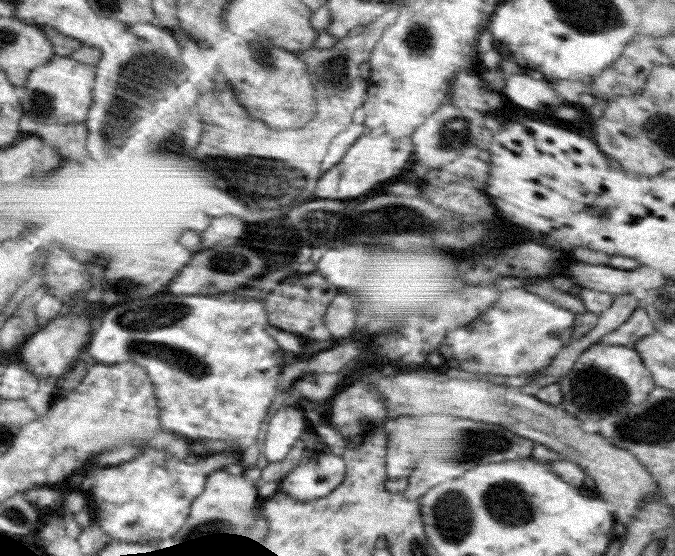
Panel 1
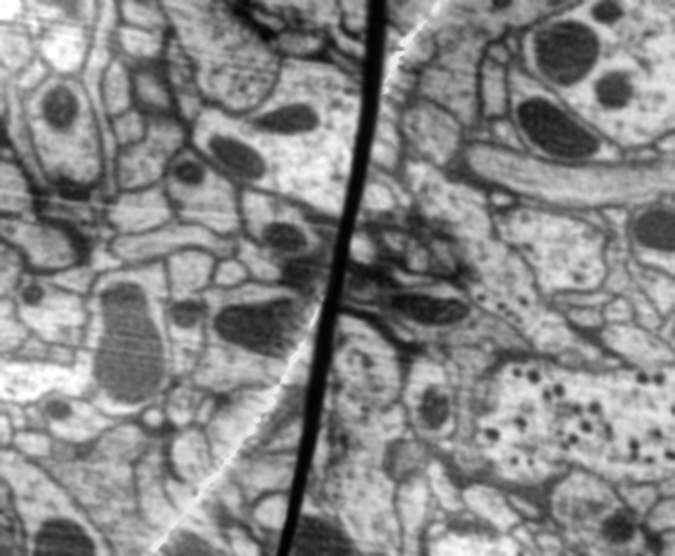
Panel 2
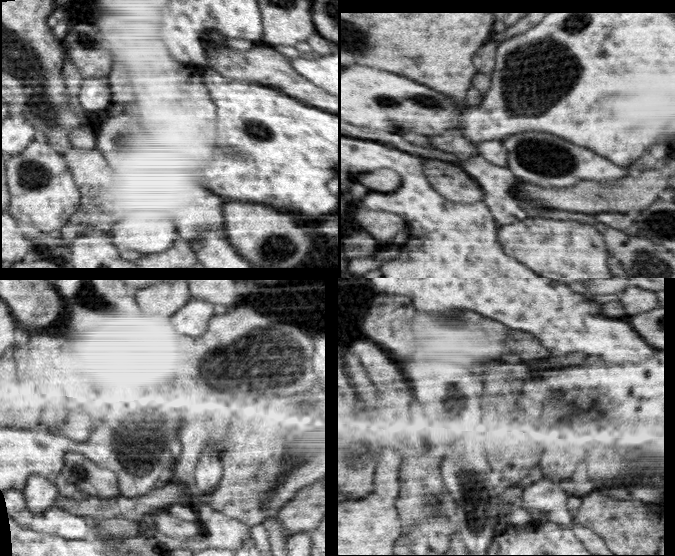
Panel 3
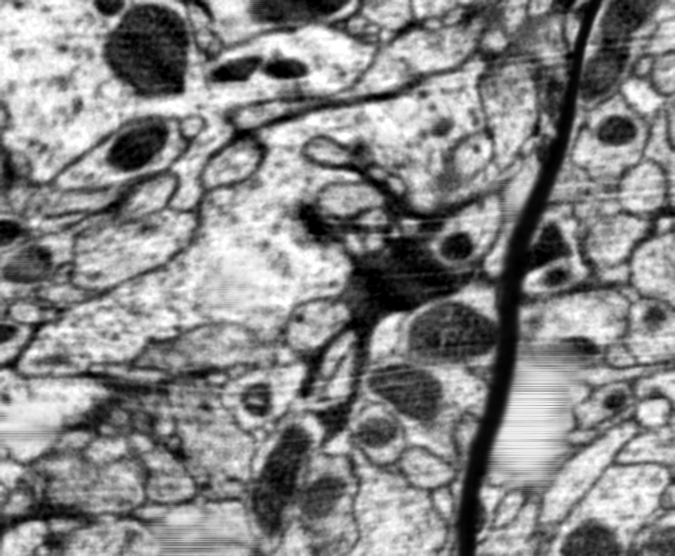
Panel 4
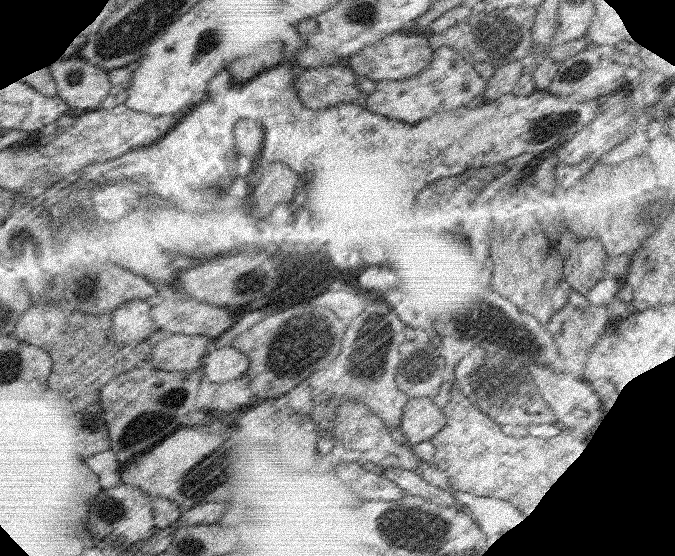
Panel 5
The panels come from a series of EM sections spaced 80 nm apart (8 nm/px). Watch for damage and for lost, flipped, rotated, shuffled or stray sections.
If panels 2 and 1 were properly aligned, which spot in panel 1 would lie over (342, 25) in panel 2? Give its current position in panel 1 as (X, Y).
(206, 478)

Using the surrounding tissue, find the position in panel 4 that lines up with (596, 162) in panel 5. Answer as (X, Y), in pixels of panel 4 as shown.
(61, 429)

